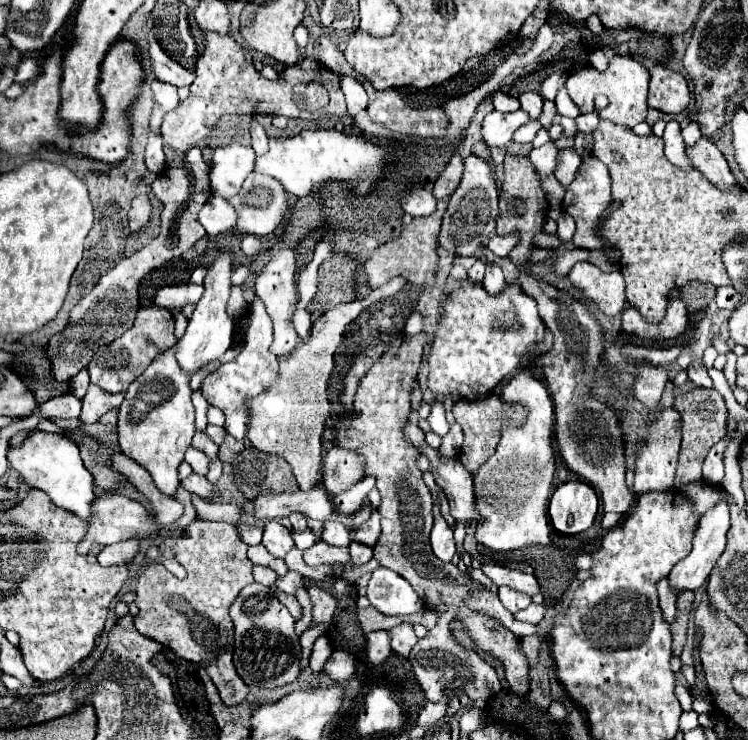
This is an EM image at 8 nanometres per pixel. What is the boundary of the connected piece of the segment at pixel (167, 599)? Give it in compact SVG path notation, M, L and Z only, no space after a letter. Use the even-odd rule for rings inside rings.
M193 520L189 524L187 532L181 534L179 538L173 538L171 542L173 542L175 558L177 558L177 562L183 564L183 568L187 570L187 576L183 580L179 580L163 564L157 564L157 562L149 564L137 582L135 604L139 608L139 614L133 618L135 628L143 636L149 636L149 638L157 640L159 644L171 648L177 656L185 656L185 660L195 662L195 664L201 662L205 666L207 674L211 676L213 684L217 686L219 696L225 702L225 706L237 706L247 696L247 684L239 678L239 674L235 672L235 666L231 662L233 624L229 618L229 606L245 586L253 584L253 574L251 574L253 564L247 558L247 544L241 542L235 526L225 524L225 522L209 522L209 520Z

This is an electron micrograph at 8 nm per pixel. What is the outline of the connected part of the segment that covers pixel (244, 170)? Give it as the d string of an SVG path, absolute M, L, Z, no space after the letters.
M233 142L225 148L217 148L213 154L213 166L209 172L211 192L229 200L241 190L243 180L255 166L255 152L249 146Z

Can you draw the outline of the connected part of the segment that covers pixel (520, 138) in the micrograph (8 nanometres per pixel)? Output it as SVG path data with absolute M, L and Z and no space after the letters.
M529 120L525 126L521 126L521 130L517 130L517 134L513 134L513 140L515 142L533 142L533 138L539 130L541 130L541 122Z

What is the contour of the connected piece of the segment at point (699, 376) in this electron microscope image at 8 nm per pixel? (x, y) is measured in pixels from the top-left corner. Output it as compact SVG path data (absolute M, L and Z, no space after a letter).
M693 360L691 370L689 370L689 380L691 380L693 384L703 382L703 386L705 386L705 388L713 388L713 382L711 382L711 378L707 376L705 366L701 366L701 360Z

